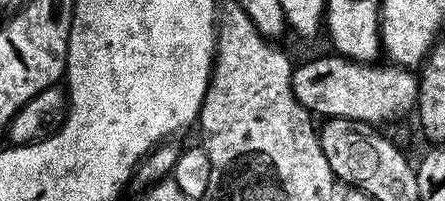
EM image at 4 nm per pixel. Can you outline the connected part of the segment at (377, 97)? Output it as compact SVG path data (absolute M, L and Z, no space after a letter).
M332 55L298 64L293 71L293 94L304 109L322 118L342 117L368 121L380 126L380 121L393 121L404 113L412 114L417 104L416 72L392 63L350 61L348 57Z

